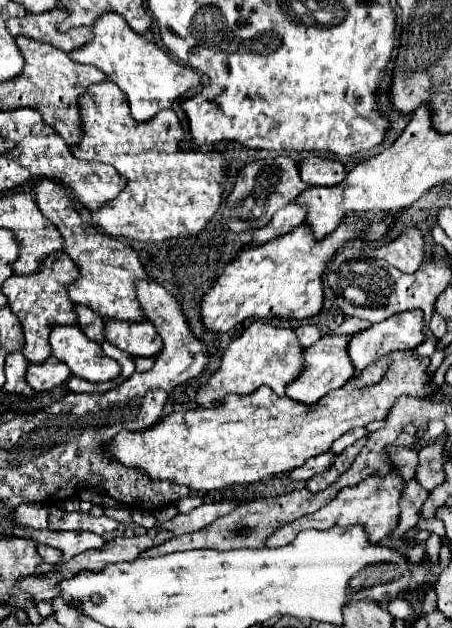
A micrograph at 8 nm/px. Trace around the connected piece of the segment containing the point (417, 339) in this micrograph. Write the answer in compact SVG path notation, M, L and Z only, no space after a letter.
M405 311L405 313L397 313L365 331L359 331L353 335L351 343L349 343L349 357L355 365L357 371L365 369L367 365L375 363L377 359L381 359L385 353L391 353L391 351L397 351L397 349L415 349L419 347L423 341L425 341L425 335L423 335L423 327L425 327L425 319L421 315L421 311Z

